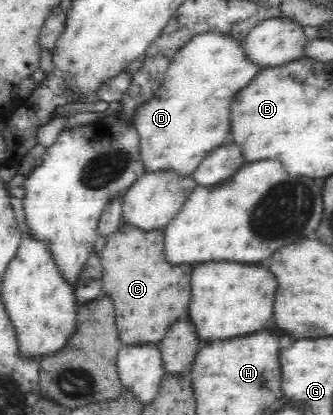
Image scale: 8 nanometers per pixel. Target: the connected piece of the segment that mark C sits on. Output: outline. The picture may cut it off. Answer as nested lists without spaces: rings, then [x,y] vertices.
[[[121,224],[107,236],[107,243],[100,251],[102,295],[112,301],[116,330],[126,348],[156,347],[169,327],[186,317],[192,268],[187,265],[173,268],[164,262],[162,232],[157,229],[143,233]]]

